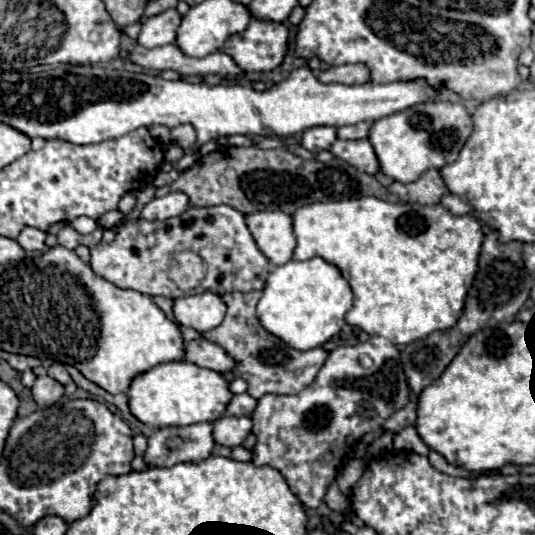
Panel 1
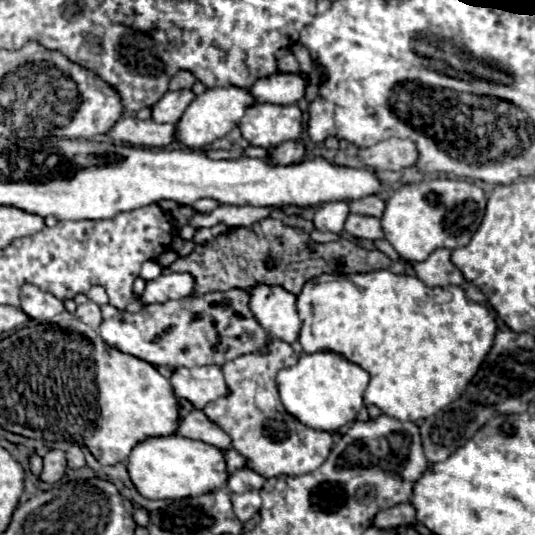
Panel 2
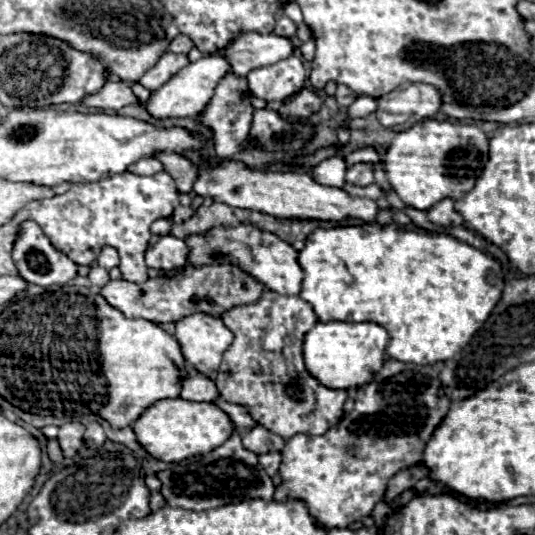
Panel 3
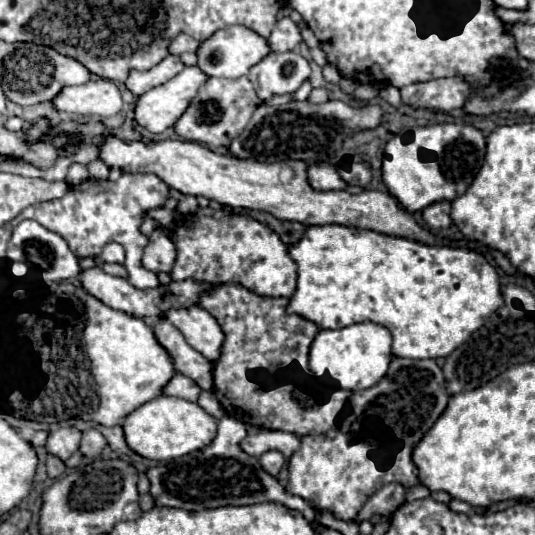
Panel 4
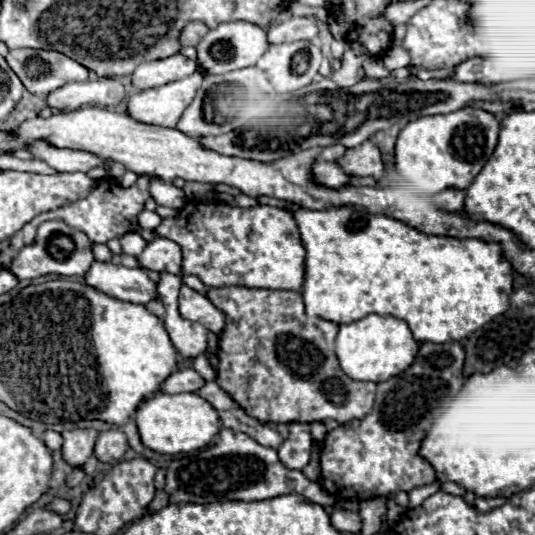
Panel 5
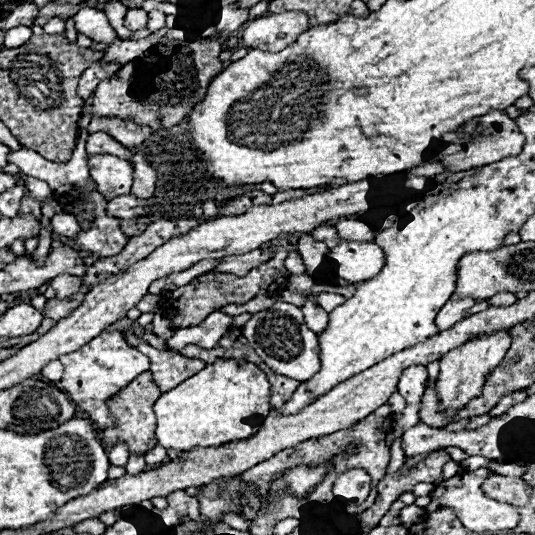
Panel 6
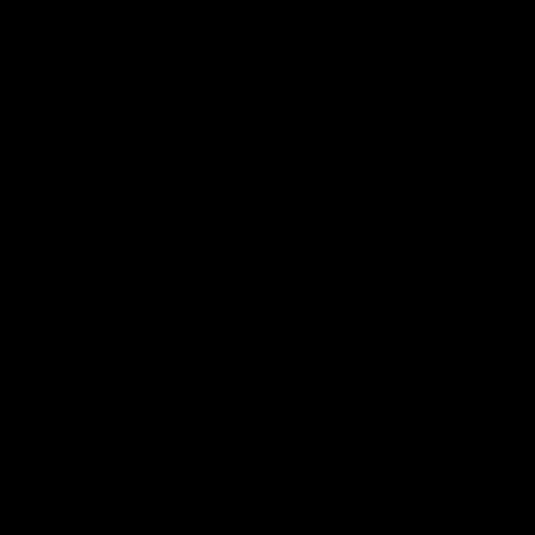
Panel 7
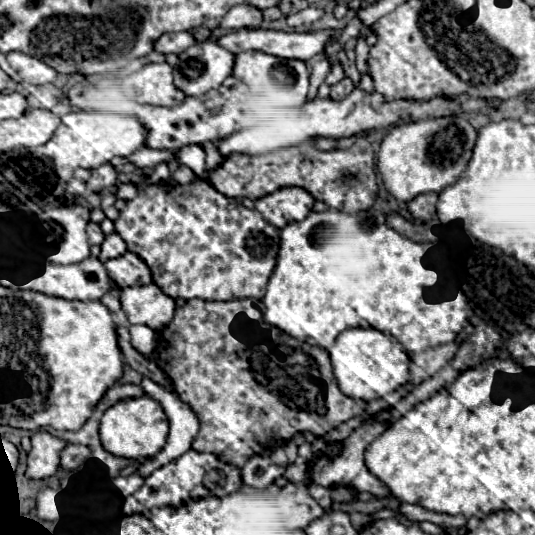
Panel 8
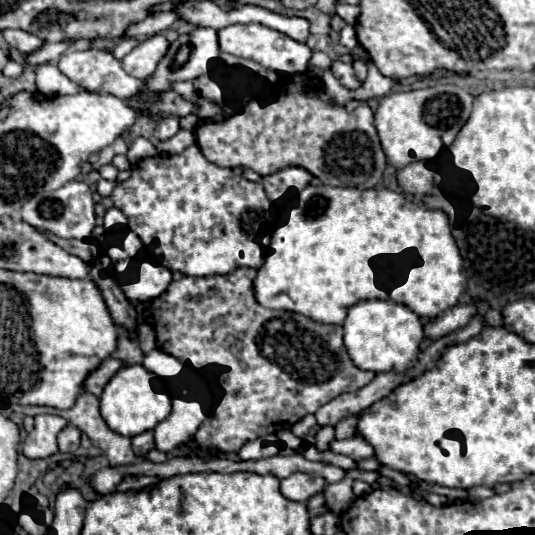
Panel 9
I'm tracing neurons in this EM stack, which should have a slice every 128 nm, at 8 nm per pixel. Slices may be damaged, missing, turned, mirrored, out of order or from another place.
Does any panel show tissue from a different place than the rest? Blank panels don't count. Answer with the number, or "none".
6

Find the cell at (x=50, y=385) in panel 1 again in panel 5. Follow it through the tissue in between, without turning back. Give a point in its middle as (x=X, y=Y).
(x=78, y=445)

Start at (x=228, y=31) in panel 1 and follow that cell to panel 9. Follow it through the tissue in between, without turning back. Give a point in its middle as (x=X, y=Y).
(x=2, y=165)

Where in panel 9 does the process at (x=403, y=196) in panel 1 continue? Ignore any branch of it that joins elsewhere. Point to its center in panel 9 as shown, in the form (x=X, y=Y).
(x=417, y=178)

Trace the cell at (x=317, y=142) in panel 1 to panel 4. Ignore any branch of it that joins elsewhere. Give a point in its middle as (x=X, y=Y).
(x=320, y=177)

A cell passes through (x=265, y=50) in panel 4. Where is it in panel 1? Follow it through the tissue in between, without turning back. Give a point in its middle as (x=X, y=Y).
(x=275, y=6)

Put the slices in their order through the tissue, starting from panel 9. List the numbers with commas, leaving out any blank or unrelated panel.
9, 8, 5, 4, 3, 2, 1

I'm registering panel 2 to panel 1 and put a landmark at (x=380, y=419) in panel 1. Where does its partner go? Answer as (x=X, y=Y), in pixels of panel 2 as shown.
(x=391, y=500)

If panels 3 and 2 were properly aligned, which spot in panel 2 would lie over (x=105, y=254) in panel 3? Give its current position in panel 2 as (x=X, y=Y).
(x=95, y=287)

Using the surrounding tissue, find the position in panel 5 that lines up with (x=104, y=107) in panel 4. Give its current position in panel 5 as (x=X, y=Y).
(x=117, y=103)

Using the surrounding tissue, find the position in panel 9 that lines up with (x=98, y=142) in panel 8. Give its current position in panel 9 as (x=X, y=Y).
(x=98, y=119)

